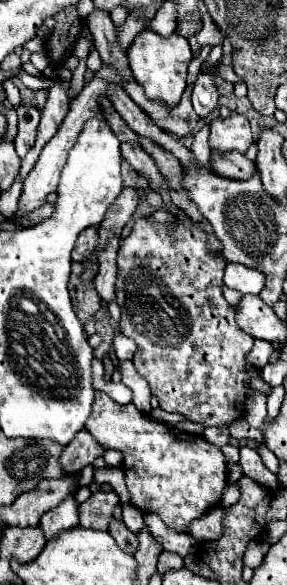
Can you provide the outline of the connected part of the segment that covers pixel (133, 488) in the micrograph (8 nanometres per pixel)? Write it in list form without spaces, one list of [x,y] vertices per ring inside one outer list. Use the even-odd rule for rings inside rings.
[[[97,391],[85,429],[103,445],[123,453],[123,471],[131,505],[141,513],[159,515],[167,527],[185,533],[189,525],[213,509],[227,487],[227,461],[223,453],[199,435],[185,433],[165,421],[141,413],[133,403],[119,405]]]

